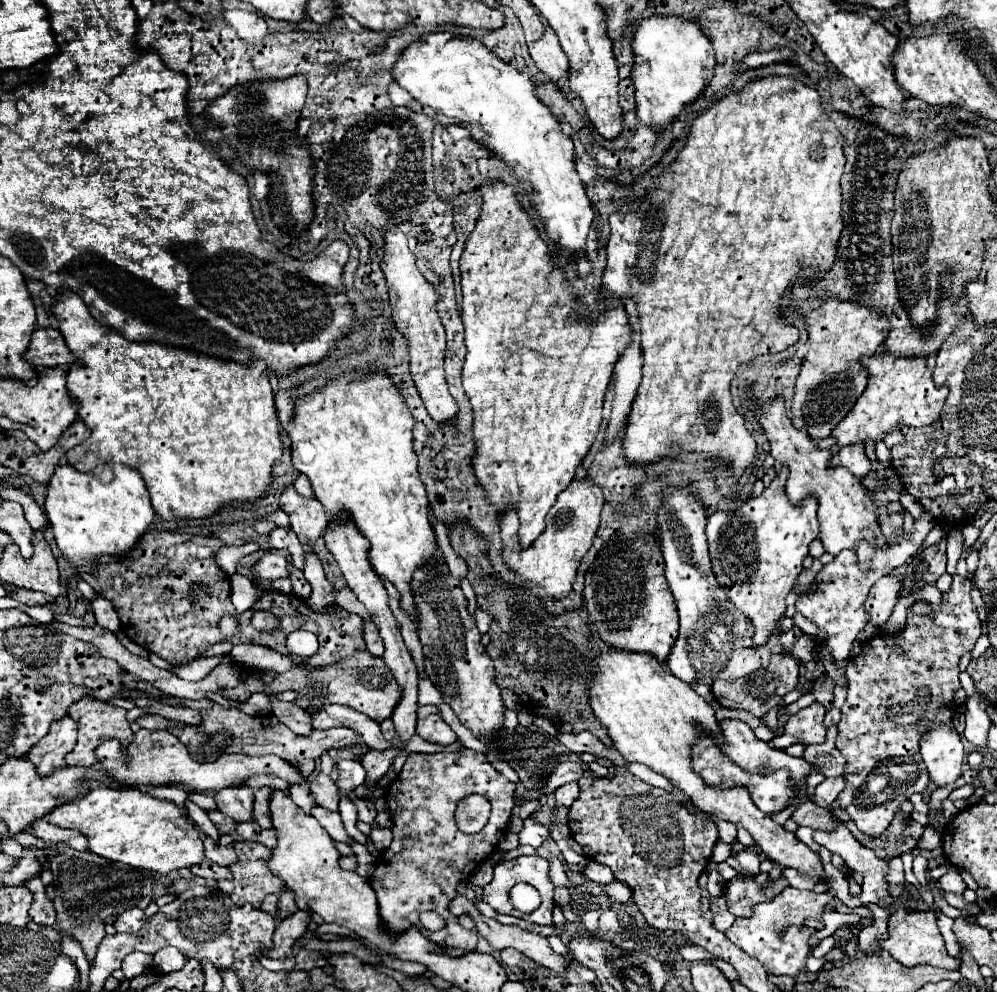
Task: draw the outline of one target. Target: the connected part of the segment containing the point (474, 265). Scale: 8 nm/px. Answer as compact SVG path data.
M492 182L486 184L482 188L482 210L480 216L476 220L476 228L472 230L472 234L466 240L462 258L460 258L460 270L462 270L462 292L464 292L464 302L462 302L462 322L466 328L466 362L464 362L464 370L462 370L462 386L466 396L470 398L472 410L474 410L474 452L470 456L470 466L474 470L474 478L478 482L478 486L488 492L486 500L496 508L496 516L502 518L508 512L508 506L516 510L518 518L520 518L520 528L518 528L518 540L520 540L520 548L526 548L530 542L534 542L542 530L544 530L544 518L550 510L550 506L556 502L556 496L566 490L574 478L576 468L582 464L584 456L588 454L590 446L596 440L596 434L600 430L600 422L602 422L602 402L604 402L604 394L606 388L610 384L612 372L614 372L614 364L618 362L620 352L630 344L632 340L632 332L636 330L632 326L630 316L626 314L624 308L614 308L610 312L606 312L596 324L592 326L584 326L578 320L574 320L570 316L572 308L574 308L574 294L572 288L564 282L562 272L556 266L556 260L548 254L548 244L540 238L540 234L536 232L532 220L528 218L528 214L522 210L520 202L516 200L516 192L512 186L506 186L502 182Z

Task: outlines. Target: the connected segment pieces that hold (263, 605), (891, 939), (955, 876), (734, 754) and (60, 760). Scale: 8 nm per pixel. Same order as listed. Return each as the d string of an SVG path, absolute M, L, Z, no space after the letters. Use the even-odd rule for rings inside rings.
M270 590L266 592L260 600L256 600L256 604L242 612L240 614L240 634L238 634L238 642L242 644L262 644L262 646L268 646L284 656L290 656L292 662L306 662L310 666L322 666L322 664L332 664L332 662L338 662L346 656L350 656L354 650L364 650L364 640L362 640L362 618L344 610L344 608L338 608L338 606L332 606L328 608L326 612L316 612L312 610L304 598L298 598L296 594L282 594L282 592L276 592L276 590ZM254 610L268 610L272 614L276 614L282 622L280 622L280 630L278 632L258 632L252 628L250 624L250 618L252 618L252 612ZM294 630L308 630L308 632L314 632L316 638L318 638L318 652L314 656L294 656L286 650L286 636Z
M904 908L896 910L890 914L888 930L890 936L880 946L888 950L902 966L912 968L918 964L930 964L938 968L950 968L950 970L960 968L960 958L952 958L944 948L944 940L938 930L938 918L932 910L904 910Z
M950 866L948 868L948 872L946 874L942 874L940 878L938 878L938 888L942 890L942 892L952 892L952 894L962 894L964 890L966 890L966 884L964 884L964 880L962 880L962 876L960 876L960 872L954 868L954 866Z
M722 720L720 722L724 740L722 740L722 750L730 756L730 760L734 760L740 768L744 768L746 772L754 772L754 774L766 774L766 772L776 772L778 768L788 768L790 770L790 784L794 786L794 792L804 798L806 796L806 780L810 776L810 764L804 762L802 758L794 758L788 756L782 750L770 748L768 742L762 742L754 736L752 728L748 724L744 724L742 720Z
M64 716L50 726L50 732L38 744L34 744L34 748L30 748L26 758L36 766L40 776L48 776L56 768L66 766L64 756L74 748L76 732L76 722L70 716Z

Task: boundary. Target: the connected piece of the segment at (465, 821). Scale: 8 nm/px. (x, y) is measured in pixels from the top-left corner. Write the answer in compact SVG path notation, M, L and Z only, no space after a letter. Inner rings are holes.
M470 794L466 800L458 802L456 808L456 824L466 834L476 834L486 824L490 816L490 802L484 796Z

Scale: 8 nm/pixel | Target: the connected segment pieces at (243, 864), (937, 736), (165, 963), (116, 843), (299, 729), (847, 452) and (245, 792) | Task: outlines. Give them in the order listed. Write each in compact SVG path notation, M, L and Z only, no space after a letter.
M234 842L234 848L238 862L230 866L232 880L220 880L218 888L228 894L236 906L260 906L266 896L284 890L282 880L268 870L270 850L266 846L258 842Z
M952 724L934 726L922 734L920 754L928 768L930 782L934 782L936 788L954 786L962 776L964 746Z
M162 948L160 952L154 954L154 970L158 970L160 974L180 970L184 962L186 958L176 948Z
M94 788L80 800L72 800L50 810L48 822L82 832L88 838L90 852L98 856L158 874L190 868L200 864L204 858L200 834L188 818L186 808L176 806L170 800L158 800L138 788Z
M274 700L272 702L272 714L282 722L286 724L294 734L300 734L300 736L310 736L310 732L314 730L312 728L312 718L296 704L292 702L278 702Z
M846 446L838 452L838 466L850 470L856 478L862 478L870 470L870 460L862 452L862 446Z
M242 786L242 788L226 788L222 792L218 792L216 796L216 804L222 812L226 812L228 816L232 816L238 824L240 822L252 822L252 794L250 788Z

